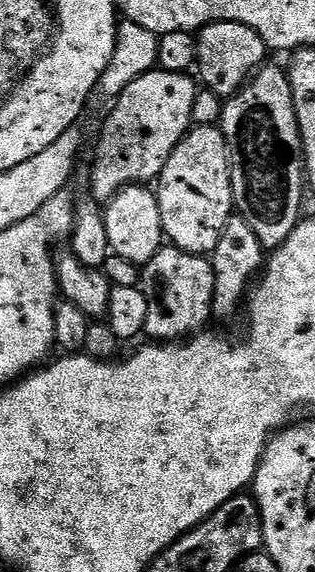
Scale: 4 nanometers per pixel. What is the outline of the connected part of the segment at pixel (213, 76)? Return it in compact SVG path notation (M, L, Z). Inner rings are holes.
M218 21L209 23L198 30L194 38L195 63L197 66L197 77L211 93L216 93L219 99L232 97L239 92L253 74L264 64L269 50L266 43L261 39L253 27L245 27L245 23L236 21ZM203 80L203 81L202 81Z

